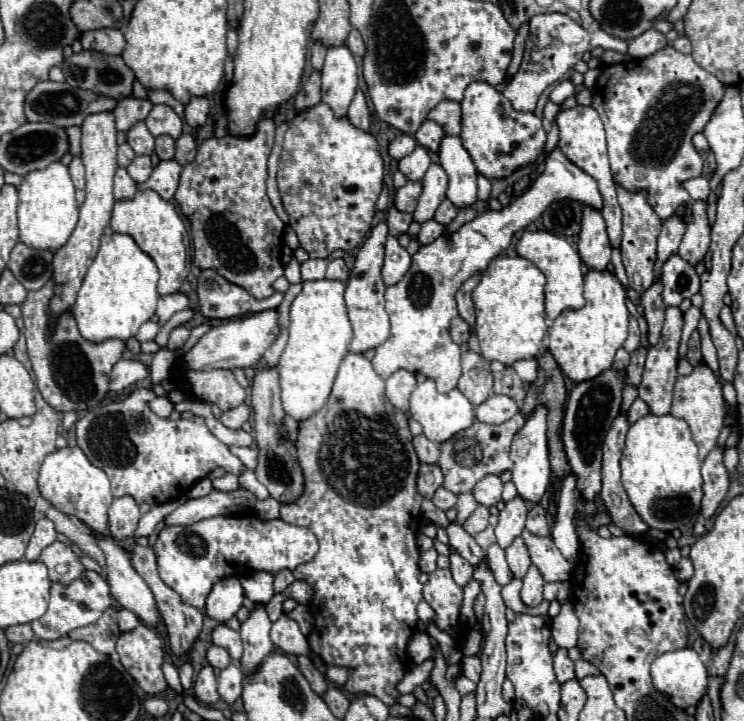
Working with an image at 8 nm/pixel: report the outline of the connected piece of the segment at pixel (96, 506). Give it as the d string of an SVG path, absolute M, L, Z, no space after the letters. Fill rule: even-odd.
M78 446L58 448L56 452L48 454L40 470L38 486L42 496L52 502L60 512L82 520L96 532L104 532L108 528L108 508L114 498L110 490L110 480L106 472L102 468L96 468Z

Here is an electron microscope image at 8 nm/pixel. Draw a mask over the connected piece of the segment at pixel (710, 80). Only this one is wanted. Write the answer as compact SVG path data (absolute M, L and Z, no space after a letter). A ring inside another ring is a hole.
M672 46L662 48L660 52L654 52L642 60L602 66L598 82L594 86L592 108L596 108L604 120L614 180L630 192L646 190L648 202L662 220L672 216L680 204L690 202L690 194L680 184L702 174L702 158L692 146L692 136L704 130L716 104L722 100L724 90L726 86L714 74L700 68L690 54L682 54Z

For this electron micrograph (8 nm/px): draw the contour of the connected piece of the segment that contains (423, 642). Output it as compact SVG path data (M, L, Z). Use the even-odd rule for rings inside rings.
M414 632L412 640L408 642L408 656L412 664L422 664L432 656L430 636L426 632Z

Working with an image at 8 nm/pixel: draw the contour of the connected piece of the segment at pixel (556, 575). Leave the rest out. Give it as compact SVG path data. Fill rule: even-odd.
M524 530L522 538L528 546L530 560L536 564L546 582L564 582L572 578L574 566L560 554L552 538L548 536L532 536L532 532Z

